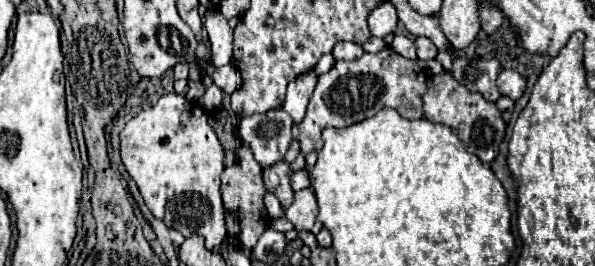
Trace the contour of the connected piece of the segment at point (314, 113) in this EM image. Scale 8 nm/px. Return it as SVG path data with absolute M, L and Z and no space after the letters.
M387 46L387 48L383 48L383 50L375 52L375 54L363 54L361 58L357 58L353 62L337 60L327 74L321 74L319 76L319 82L317 82L313 94L311 94L311 100L309 100L305 118L299 124L301 154L309 154L309 152L319 150L323 146L321 130L325 130L329 126L345 128L345 126L363 122L363 120L375 116L381 108L393 108L393 110L397 110L407 120L419 120L419 118L423 118L423 94L425 92L427 92L427 76L423 72L423 68L419 66L419 62L417 60L403 58L391 46Z

